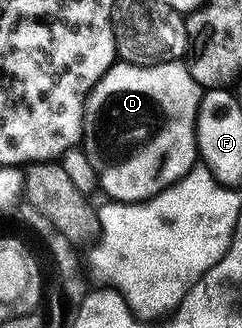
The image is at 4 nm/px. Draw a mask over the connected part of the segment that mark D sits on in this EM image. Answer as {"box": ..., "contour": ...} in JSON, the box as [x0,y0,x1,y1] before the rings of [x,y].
{"box":[92,61,203,203],"contour":[[[181,61],[159,63],[114,62],[93,87],[92,94],[101,102],[101,123],[105,126],[105,143],[121,154],[114,167],[103,171],[103,191],[119,203],[144,203],[163,189],[179,181],[198,162],[196,121],[203,89],[191,77],[188,66]]]}

